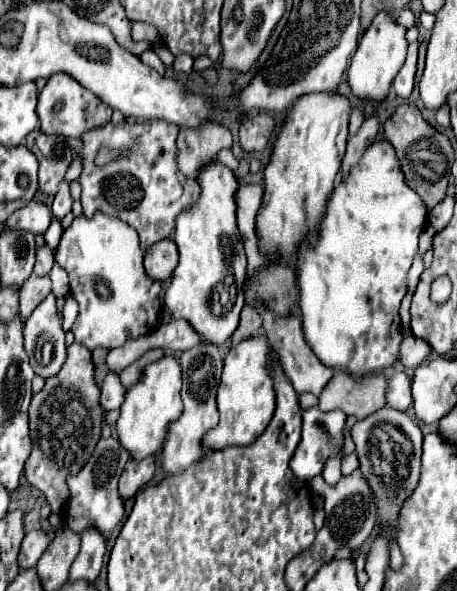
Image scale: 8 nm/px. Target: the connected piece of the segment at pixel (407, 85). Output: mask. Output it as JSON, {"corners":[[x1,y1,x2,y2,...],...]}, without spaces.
{"corners":[[417,42,409,44,407,60,393,82,393,88,401,98,409,98,411,90,413,90,413,80,415,80,415,70,417,70,417,46,419,46]]}

